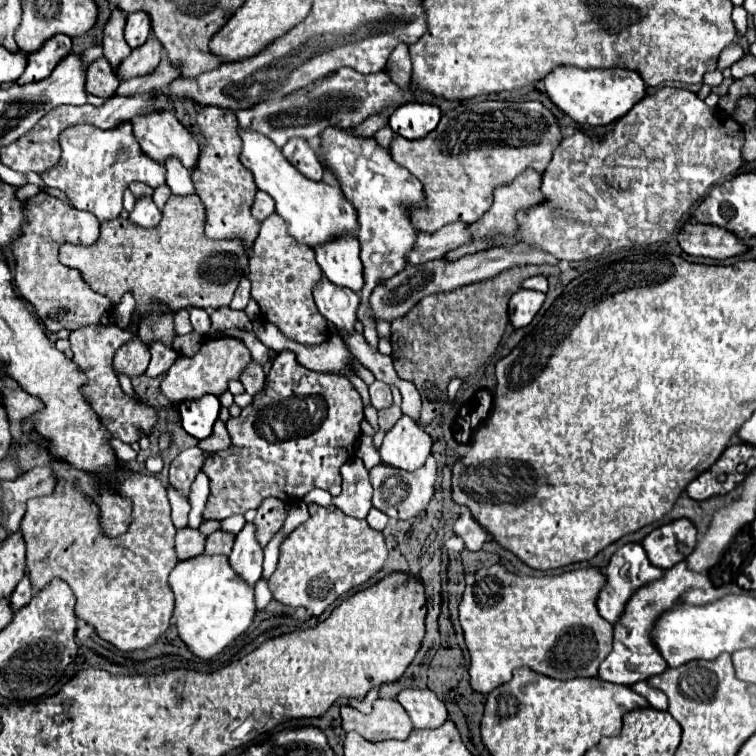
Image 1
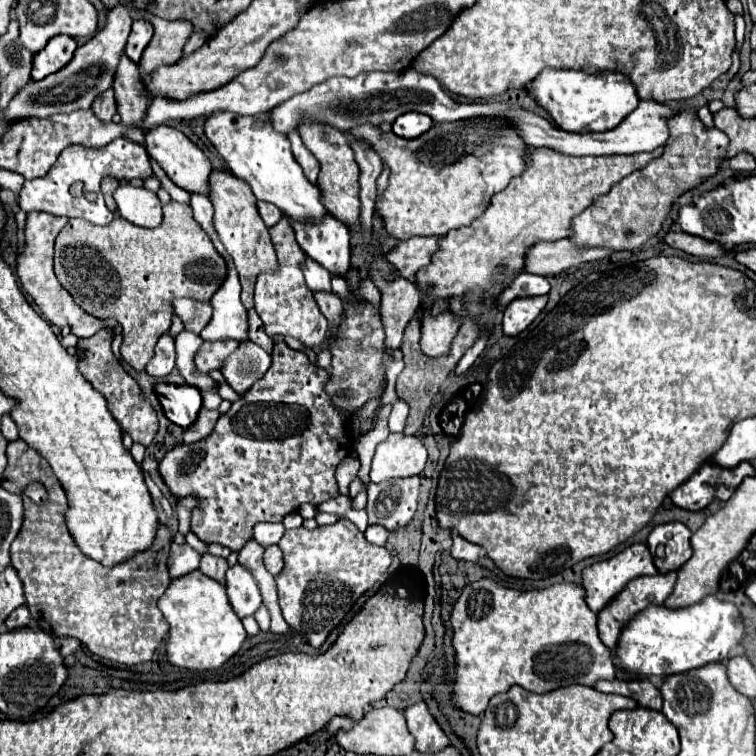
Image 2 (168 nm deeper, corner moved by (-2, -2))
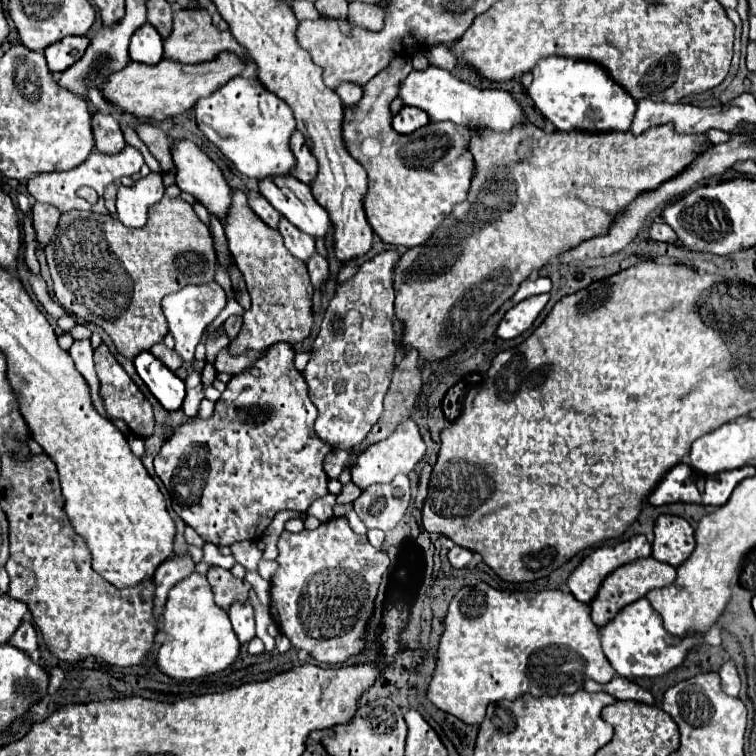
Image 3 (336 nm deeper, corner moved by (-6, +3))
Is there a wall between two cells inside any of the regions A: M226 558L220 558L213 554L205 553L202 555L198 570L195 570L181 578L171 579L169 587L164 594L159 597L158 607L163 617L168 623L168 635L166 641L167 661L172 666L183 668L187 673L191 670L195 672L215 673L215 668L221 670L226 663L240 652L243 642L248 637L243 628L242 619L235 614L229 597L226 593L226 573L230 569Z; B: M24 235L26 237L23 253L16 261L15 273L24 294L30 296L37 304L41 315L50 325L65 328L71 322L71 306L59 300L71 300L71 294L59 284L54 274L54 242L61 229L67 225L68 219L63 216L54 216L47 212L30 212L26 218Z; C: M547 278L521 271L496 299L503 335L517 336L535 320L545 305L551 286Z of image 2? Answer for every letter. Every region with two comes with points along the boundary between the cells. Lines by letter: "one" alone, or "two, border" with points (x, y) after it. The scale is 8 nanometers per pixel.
A: two, border (198, 568), (206, 575), (225, 585)
B: one
C: two, border (547, 295), (517, 297), (501, 313)

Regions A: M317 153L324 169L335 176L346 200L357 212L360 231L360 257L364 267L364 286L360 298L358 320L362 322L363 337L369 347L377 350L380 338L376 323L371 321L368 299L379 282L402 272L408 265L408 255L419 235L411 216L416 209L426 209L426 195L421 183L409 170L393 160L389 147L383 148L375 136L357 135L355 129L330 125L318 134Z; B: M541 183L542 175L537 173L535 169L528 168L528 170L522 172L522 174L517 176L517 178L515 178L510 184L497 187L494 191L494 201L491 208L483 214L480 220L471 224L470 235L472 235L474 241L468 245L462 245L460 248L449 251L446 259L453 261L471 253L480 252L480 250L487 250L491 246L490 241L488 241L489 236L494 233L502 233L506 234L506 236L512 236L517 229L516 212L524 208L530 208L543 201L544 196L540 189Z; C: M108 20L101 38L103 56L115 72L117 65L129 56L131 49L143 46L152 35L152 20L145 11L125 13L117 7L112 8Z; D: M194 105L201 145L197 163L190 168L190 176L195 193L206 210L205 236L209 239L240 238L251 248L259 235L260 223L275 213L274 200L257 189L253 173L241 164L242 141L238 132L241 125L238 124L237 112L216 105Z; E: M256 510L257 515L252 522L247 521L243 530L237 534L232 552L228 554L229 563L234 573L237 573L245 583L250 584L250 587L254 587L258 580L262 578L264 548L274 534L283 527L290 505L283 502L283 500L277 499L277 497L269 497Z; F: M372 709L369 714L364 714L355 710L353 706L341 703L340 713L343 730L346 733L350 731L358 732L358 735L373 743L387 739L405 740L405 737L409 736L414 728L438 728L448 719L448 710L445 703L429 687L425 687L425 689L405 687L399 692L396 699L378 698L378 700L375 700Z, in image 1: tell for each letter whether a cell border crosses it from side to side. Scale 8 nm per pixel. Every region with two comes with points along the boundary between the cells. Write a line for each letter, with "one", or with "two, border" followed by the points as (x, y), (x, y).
A: one
B: one
C: two, border (128, 13), (125, 19), (123, 37), (132, 48)
D: two, border (258, 190), (249, 209), (252, 216), (259, 223)
E: two, border (252, 520), (256, 528), (256, 540), (263, 548)
F: two, border (396, 699), (406, 713), (414, 727)

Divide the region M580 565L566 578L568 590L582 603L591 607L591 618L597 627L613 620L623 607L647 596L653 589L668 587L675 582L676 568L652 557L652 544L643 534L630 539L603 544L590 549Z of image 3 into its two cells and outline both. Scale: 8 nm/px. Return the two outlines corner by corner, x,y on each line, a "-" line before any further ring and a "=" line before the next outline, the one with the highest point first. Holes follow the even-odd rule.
634,534
630,539
616,541
615,543
603,544
594,549
590,549
588,554
582,559
580,565
572,571
566,578
568,590
582,603
590,604
594,601
595,595
602,587
603,581
608,579
611,573
614,573
619,567
634,563
638,560
646,560
652,557
652,544
643,534
=
649,557
646,560
634,561
628,565
623,565
616,569
614,573
609,575
603,585
599,588
599,592
591,601
591,618
597,627
605,626
609,621
613,620
623,607
627,607
634,601
647,596
647,593
653,589
661,589
668,587
675,582
677,577
676,568
667,563
655,560
654,557

